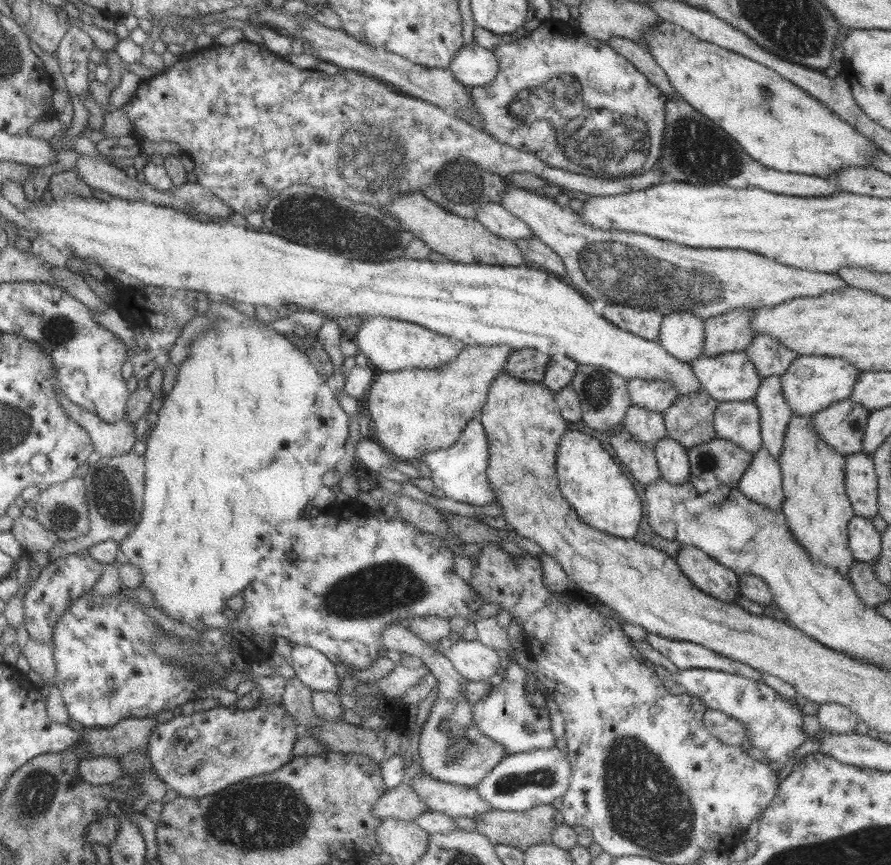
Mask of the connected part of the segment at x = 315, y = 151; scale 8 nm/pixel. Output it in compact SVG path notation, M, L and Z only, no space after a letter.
M248 40L228 47L217 43L206 44L163 72L141 79L137 91L126 103L125 111L137 141L176 142L194 162L196 182L228 204L234 213L242 215L263 210L270 200L297 184L323 188L338 201L356 207L361 203L386 205L398 195L418 192L429 186L448 163L460 158L505 178L514 172L532 173L566 192L591 196L616 196L642 191L659 184L664 178L664 173L656 166L642 176L614 180L548 166L536 155L500 143L466 119L395 90L376 77L346 69L332 76L315 68L301 69L266 47Z

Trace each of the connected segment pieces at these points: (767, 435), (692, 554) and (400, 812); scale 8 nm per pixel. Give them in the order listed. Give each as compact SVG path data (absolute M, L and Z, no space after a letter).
M781 375L761 379L753 402L760 411L763 448L776 460L784 446L785 433L794 414L784 399Z
M681 546L676 554L676 560L680 570L702 591L714 596L724 602L736 603L736 598L742 596L740 591L740 579L731 568L726 568L723 564L716 562L711 556L702 552L694 546Z
M406 780L397 787L388 789L386 794L372 805L372 814L382 819L412 821L424 811L430 811L430 808L424 804L424 800L420 800L420 796L412 790L412 786Z

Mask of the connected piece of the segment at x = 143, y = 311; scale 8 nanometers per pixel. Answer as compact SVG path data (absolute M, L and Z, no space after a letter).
M152 285L134 288L122 286L112 295L113 301L106 303L106 309L110 306L118 308L124 320L129 323L134 332L136 346L128 346L128 360L133 365L133 376L137 379L148 378L156 368L163 368L170 360L170 350L178 341L184 326L192 318L210 310L210 301L207 293L188 289L162 288Z

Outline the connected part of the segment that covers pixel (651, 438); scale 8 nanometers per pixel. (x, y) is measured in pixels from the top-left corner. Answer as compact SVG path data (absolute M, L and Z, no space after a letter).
M632 406L622 423L625 430L644 444L654 445L667 436L663 413Z

